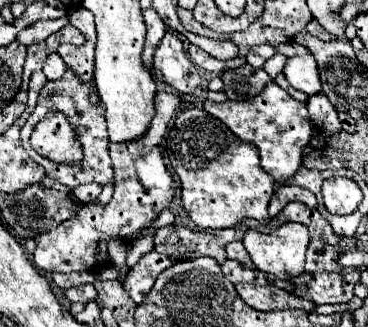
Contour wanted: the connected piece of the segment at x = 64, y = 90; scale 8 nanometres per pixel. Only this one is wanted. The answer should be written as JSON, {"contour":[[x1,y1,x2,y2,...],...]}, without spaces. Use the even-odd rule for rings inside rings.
{"contour":[[66,69,66,73,62,75,62,79,58,79,58,81,48,81,48,83,42,87,42,91,40,91,40,95,38,95,38,105,36,105,34,113,28,117,28,121,26,121,26,125,22,127,22,131,20,131,22,145,24,145,24,149,30,153,30,157,46,169,46,175,48,175,48,177,60,181,62,185,66,185,66,187,70,187,70,189,74,189,74,187,78,187,78,185,82,185,82,183,92,183,92,181,96,181,96,183,100,183,100,185,108,185,108,183,114,185,114,169,112,169,112,161,110,161,110,155,108,155,110,141,108,141,108,133,106,133,106,117,104,117,106,109,102,109,102,103,100,103,100,101,98,101,98,103,92,103,92,101,90,101,90,91,92,91,92,89,94,89,94,81,92,81,92,79,90,79,90,81,80,81,74,71],[52,109,58,109,58,111,66,113,66,115,70,117,72,125,78,129,78,135,80,135,80,141,82,141,82,147,84,147,84,159,78,161,78,163,74,163,74,165,56,165,56,163,52,163,50,159,40,157,34,149,28,147,30,131,32,131,34,125,36,125,48,111,52,111]]}

